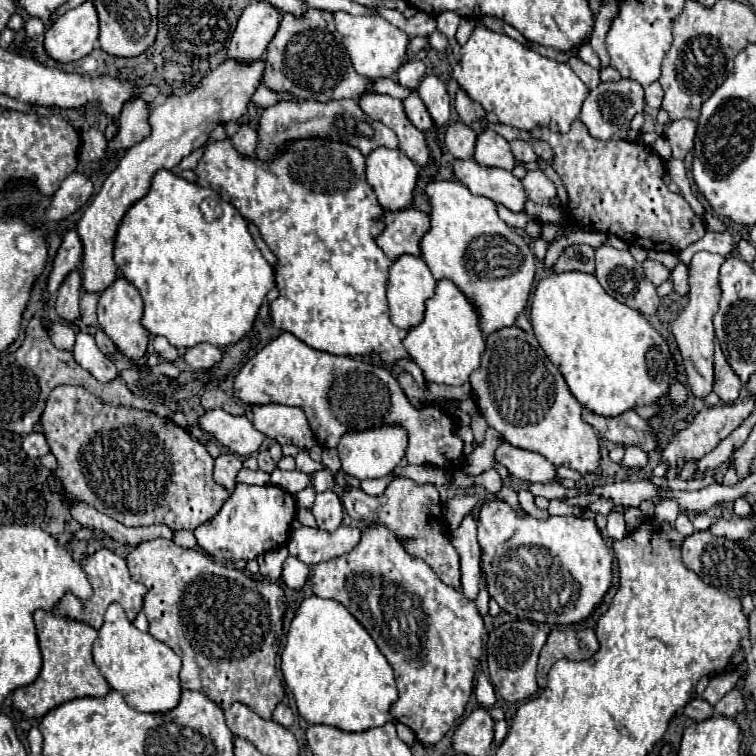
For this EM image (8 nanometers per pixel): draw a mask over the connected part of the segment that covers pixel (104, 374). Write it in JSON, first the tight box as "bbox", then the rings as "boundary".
{"bbox":[73,332,119,382],"boundary":[[[79,332],[77,334],[77,342],[75,342],[75,348],[73,348],[73,356],[99,382],[111,382],[111,380],[115,380],[119,376],[115,364],[97,348],[93,336],[87,334],[87,332]]]}

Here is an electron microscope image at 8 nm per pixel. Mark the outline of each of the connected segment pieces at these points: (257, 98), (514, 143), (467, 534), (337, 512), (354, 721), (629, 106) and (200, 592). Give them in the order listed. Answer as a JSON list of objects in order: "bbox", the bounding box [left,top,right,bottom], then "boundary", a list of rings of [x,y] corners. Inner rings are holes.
[{"bbox":[251,84,295,108],"boundary":[[[259,84],[259,86],[255,88],[253,96],[251,96],[251,102],[257,104],[259,108],[267,108],[267,106],[273,106],[275,102],[279,102],[279,100],[283,100],[283,98],[295,100],[293,94],[275,94],[273,90],[267,90],[263,84]]]},{"bbox":[509,140,537,162],"boundary":[[[511,140],[509,146],[511,146],[511,152],[513,152],[513,156],[515,156],[517,162],[535,162],[537,154],[533,152],[533,148],[527,142],[523,142],[523,140]]]},{"bbox":[449,512,481,600],"boundary":[[[469,512],[461,524],[449,532],[451,544],[461,558],[461,590],[475,600],[481,582],[481,550],[477,544],[477,518]]]},{"bbox":[311,490,343,528],"boundary":[[[333,490],[319,492],[311,508],[319,528],[339,528],[343,522],[343,506]]]},{"bbox":[281,596,397,732],"boundary":[[[309,596],[299,604],[287,632],[287,644],[281,654],[281,672],[287,688],[295,696],[299,714],[309,724],[329,724],[347,732],[363,732],[393,720],[391,704],[397,698],[393,668],[387,662],[387,658],[379,652],[369,632],[337,600]]]},{"bbox":[581,78,645,140],"boundary":[[[621,78],[617,82],[601,82],[595,90],[589,92],[587,100],[583,102],[581,108],[581,122],[591,130],[591,136],[595,138],[615,138],[623,140],[627,138],[629,132],[629,122],[637,112],[643,112],[645,108],[645,98],[643,98],[643,86],[635,80]],[[629,96],[629,102],[627,102]]]},{"bbox":[125,538,285,720],"boundary":[[[155,538],[135,546],[125,560],[131,578],[135,582],[141,580],[147,588],[143,610],[149,620],[149,634],[171,646],[183,660],[179,676],[181,688],[205,694],[223,710],[229,708],[233,702],[241,702],[257,712],[261,718],[271,720],[275,706],[285,694],[275,666],[279,640],[283,636],[283,588],[269,580],[253,580],[241,570],[227,568],[199,550],[181,548],[173,540],[165,538]]]}]

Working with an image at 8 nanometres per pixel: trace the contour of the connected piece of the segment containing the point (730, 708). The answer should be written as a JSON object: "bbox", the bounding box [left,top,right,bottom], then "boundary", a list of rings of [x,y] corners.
{"bbox":[713,686,745,718],"boundary":[[[735,686],[731,692],[727,692],[715,706],[713,706],[715,714],[723,714],[729,718],[735,718],[739,710],[745,710],[745,698],[741,694],[741,690]]]}

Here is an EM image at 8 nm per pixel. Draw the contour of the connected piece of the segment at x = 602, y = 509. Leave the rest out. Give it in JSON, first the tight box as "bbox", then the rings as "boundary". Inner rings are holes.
{"bbox":[589,498,625,516],"boundary":[[[599,498],[599,500],[595,500],[595,502],[589,506],[589,510],[591,510],[591,512],[595,512],[595,514],[603,514],[603,516],[607,516],[607,514],[613,510],[623,512],[625,508],[621,505],[614,504],[610,500]]]}

